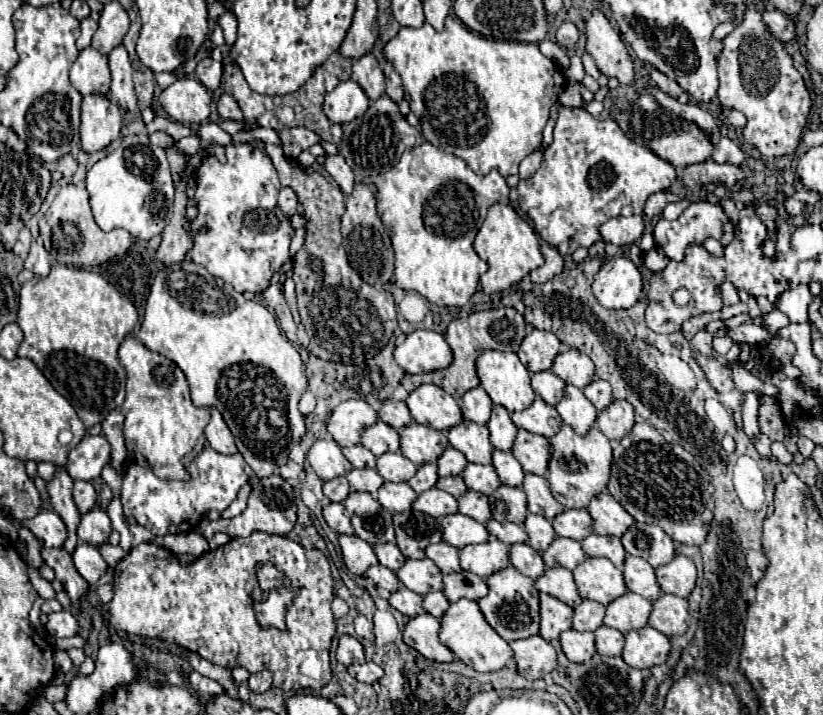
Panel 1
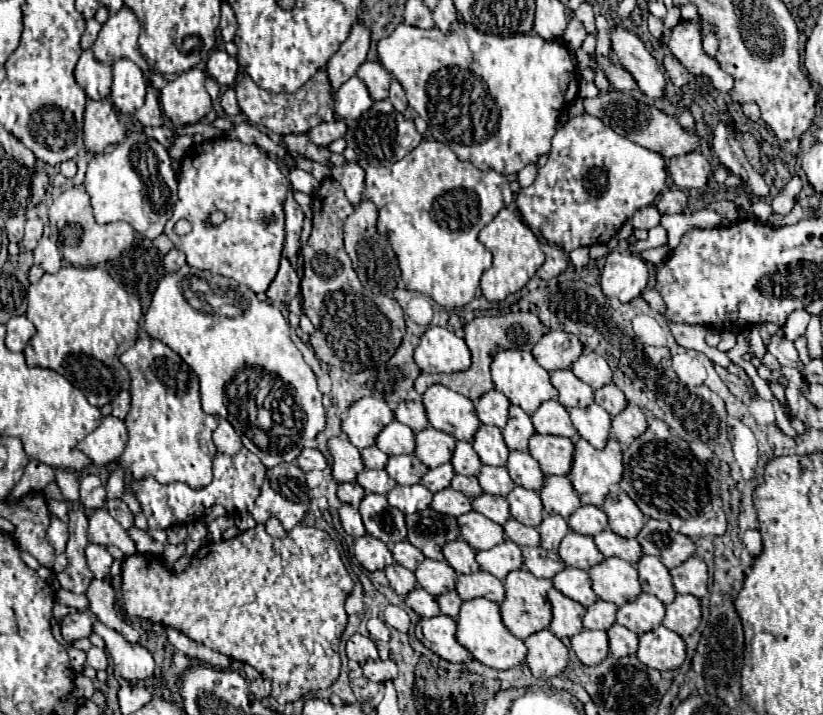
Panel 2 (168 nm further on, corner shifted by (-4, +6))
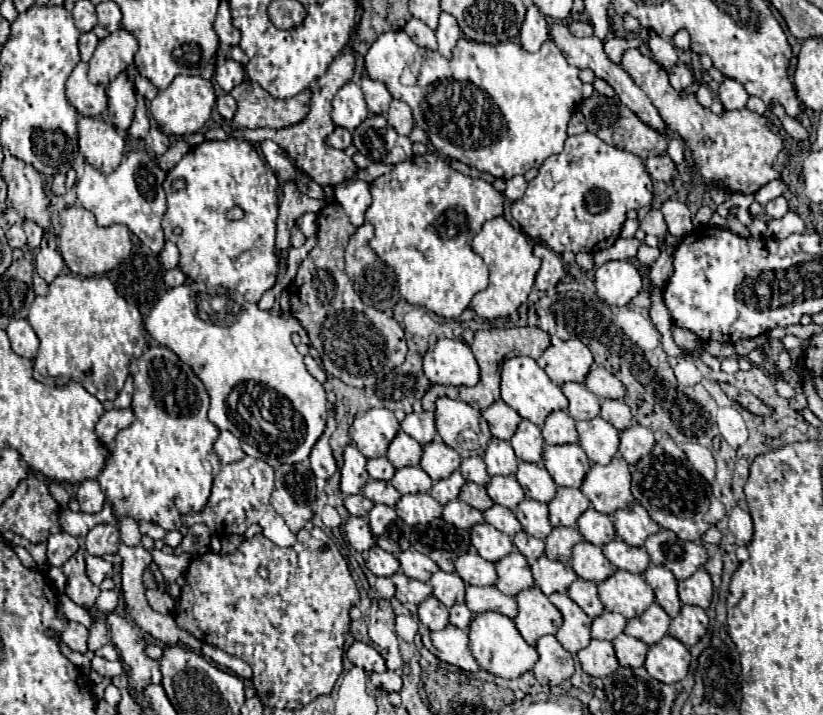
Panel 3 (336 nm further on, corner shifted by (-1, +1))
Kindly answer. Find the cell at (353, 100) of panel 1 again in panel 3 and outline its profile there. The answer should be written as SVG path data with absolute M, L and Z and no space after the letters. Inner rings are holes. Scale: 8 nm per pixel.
M344 84L332 100L332 120L336 126L354 130L362 120L368 118L368 108L364 102L364 94L358 84Z

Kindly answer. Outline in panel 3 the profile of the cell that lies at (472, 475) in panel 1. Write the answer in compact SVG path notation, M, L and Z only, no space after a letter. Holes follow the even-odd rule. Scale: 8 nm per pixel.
M492 476L490 482L486 484L486 490L488 490L488 496L492 498L492 502L506 506L510 510L514 510L516 504L522 498L526 498L526 494L522 492L522 488L514 476Z

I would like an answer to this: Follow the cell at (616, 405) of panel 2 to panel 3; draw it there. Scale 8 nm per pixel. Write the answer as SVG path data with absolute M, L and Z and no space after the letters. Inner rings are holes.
M622 398L618 400L602 400L600 404L600 416L610 422L616 430L622 430L622 428L628 428L632 424L632 414L630 414L630 408L626 406L626 402Z

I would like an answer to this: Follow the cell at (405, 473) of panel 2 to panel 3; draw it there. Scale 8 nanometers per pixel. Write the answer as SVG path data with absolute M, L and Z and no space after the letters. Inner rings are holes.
M404 466L396 470L390 484L400 494L418 494L428 492L432 488L432 478L420 466Z

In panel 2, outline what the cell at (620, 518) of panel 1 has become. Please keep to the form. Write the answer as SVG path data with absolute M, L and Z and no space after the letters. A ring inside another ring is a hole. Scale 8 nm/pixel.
M619 485L611 487L611 495L605 499L603 511L609 517L609 527L627 539L633 539L639 535L641 527L647 523L647 517L641 513L641 509L621 491Z

